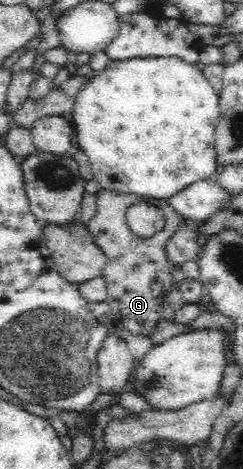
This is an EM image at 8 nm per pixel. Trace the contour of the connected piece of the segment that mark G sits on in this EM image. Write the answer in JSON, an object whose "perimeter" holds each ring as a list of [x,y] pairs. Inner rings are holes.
{"perimeter":[[[102,190],[96,194],[98,209],[86,228],[90,240],[105,254],[106,267],[103,277],[107,285],[106,303],[111,309],[113,322],[122,324],[133,335],[150,336],[161,320],[172,321],[173,313],[165,313],[161,307],[161,297],[172,288],[170,266],[166,264],[166,243],[174,237],[185,223],[164,200],[140,197],[134,194]],[[149,203],[156,206],[164,216],[162,231],[150,237],[138,236],[130,229],[127,212],[134,204]]]}

